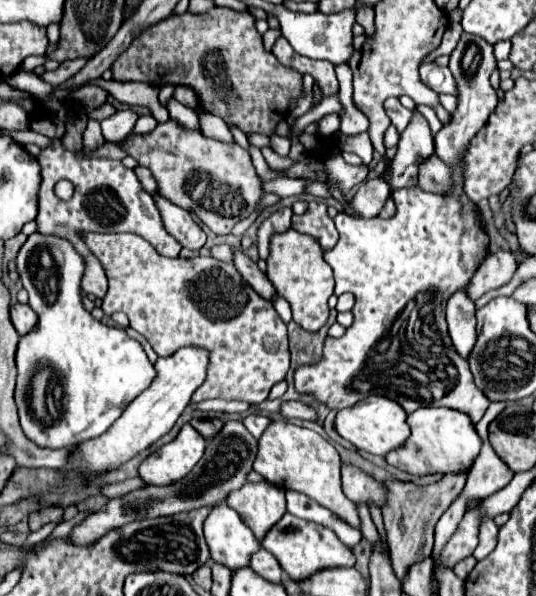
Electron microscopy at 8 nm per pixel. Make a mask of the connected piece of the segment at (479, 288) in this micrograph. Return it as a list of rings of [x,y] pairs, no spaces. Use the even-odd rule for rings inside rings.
[[[499,250],[495,254],[489,254],[467,284],[467,294],[471,296],[471,300],[477,300],[485,292],[507,284],[513,278],[517,266],[519,262],[511,250]]]

